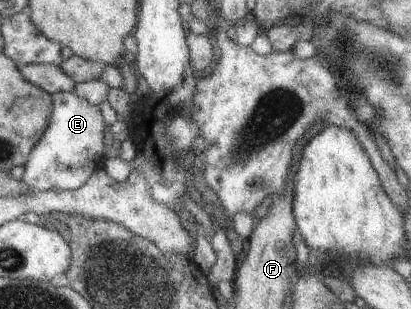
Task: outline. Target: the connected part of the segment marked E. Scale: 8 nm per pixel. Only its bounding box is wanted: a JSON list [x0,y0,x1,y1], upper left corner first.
[22,92,104,191]

